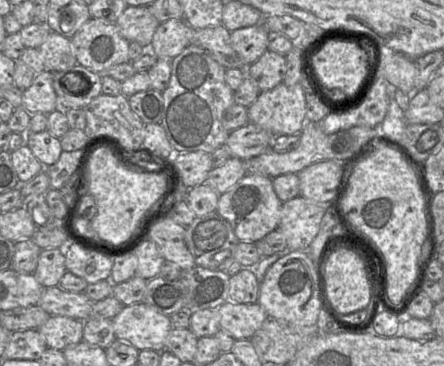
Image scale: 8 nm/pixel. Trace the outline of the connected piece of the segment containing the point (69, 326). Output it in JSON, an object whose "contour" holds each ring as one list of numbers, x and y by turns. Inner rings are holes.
{"contour":[[50,316,39,328,48,348,64,350,83,340,84,321,68,316]]}

